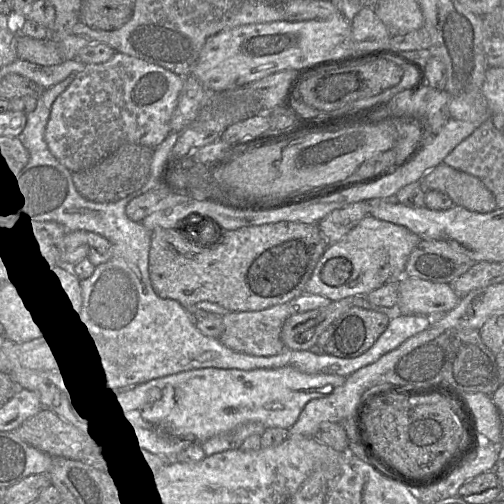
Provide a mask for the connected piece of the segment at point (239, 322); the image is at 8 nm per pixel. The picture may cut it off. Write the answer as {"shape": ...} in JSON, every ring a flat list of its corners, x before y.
{"shape":[[278,304,261,311,230,312,223,315,223,333,219,341,227,348,251,356,275,356,286,348,281,340,281,330,289,318,288,304]]}

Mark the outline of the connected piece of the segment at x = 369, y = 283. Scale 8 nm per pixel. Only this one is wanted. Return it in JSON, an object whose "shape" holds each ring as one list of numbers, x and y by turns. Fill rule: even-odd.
{"shape":[[367,215,340,241,327,247,303,293,321,295,331,301,367,296,384,284,400,281,405,276,406,261,421,240,403,226]]}

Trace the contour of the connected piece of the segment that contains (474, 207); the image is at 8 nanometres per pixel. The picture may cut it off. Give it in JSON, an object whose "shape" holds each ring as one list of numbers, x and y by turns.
{"shape":[[443,162,428,171,420,182,425,191,441,191,451,198,454,205,470,211,489,213,498,208,494,195,479,178]]}

